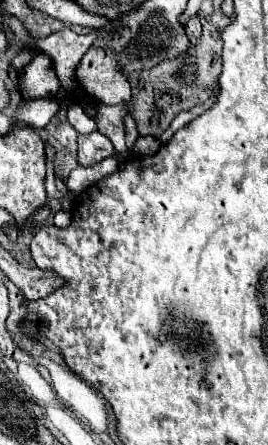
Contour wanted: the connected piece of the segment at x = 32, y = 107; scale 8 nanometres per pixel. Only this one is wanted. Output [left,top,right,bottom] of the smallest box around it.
[18,98,58,128]

